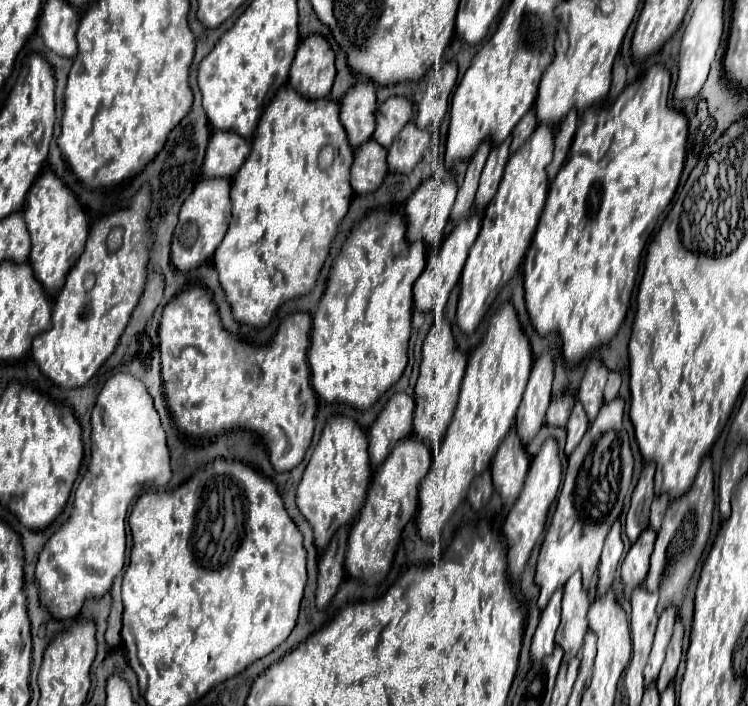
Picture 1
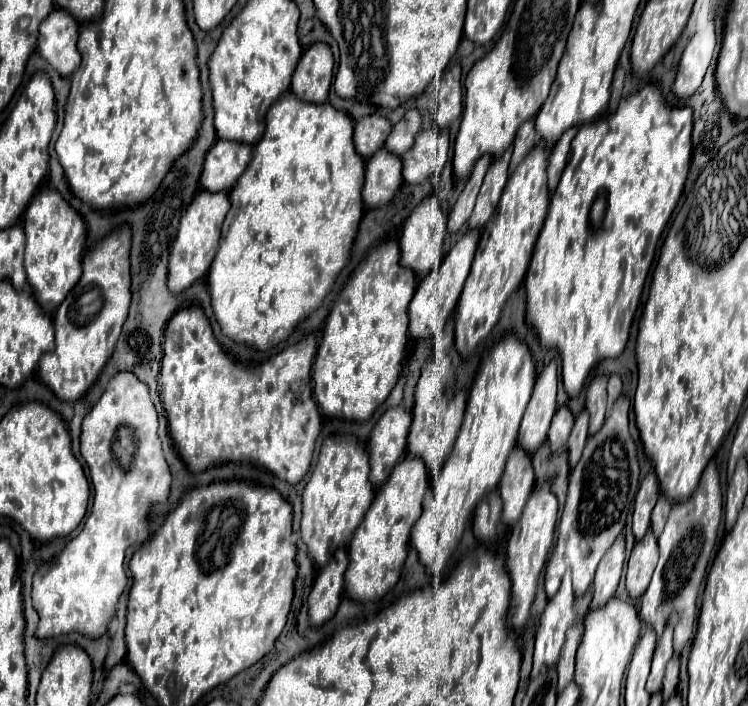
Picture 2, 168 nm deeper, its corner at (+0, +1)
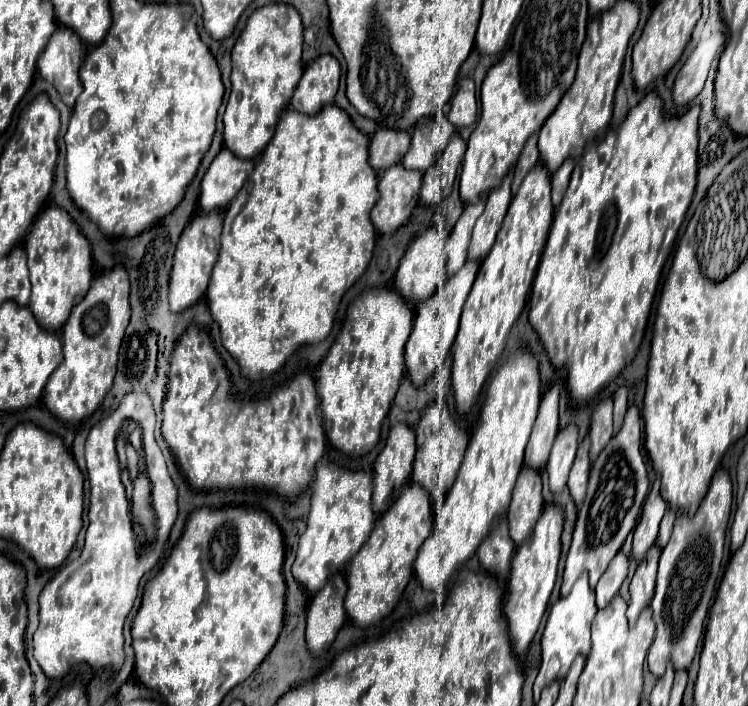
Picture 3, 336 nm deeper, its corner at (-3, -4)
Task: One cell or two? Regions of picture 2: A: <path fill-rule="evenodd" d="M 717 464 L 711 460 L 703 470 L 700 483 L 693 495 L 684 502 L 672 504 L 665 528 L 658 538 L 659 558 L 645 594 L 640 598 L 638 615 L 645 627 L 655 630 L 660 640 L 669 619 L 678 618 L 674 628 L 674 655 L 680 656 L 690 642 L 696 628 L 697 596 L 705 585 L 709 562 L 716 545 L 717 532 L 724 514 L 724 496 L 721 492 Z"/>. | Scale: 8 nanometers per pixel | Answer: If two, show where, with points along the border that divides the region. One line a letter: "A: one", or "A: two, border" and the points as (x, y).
A: one

